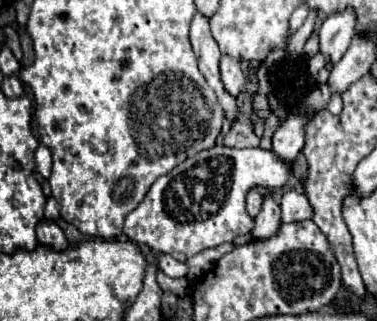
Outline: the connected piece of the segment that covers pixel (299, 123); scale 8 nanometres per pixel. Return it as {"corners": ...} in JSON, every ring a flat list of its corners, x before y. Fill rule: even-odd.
{"corners":[[288,116,284,124,280,124,280,128,274,132,272,136,272,152,282,158,286,164,294,162,296,154,302,150,304,146,304,116]]}

